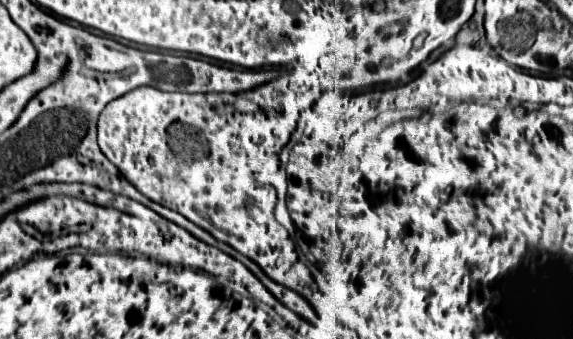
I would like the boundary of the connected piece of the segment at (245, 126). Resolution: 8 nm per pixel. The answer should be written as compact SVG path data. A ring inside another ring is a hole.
M296 68L286 70L274 82L236 94L180 94L140 86L106 104L98 118L98 144L104 156L114 162L144 196L180 212L216 240L248 256L268 278L284 284L282 274L294 272L294 268L300 272L304 264L298 260L286 228L274 218L276 190L270 184L270 174L280 168L280 152L296 130L300 112L310 108L318 96L320 94L310 88L304 92L304 88L296 86Z

